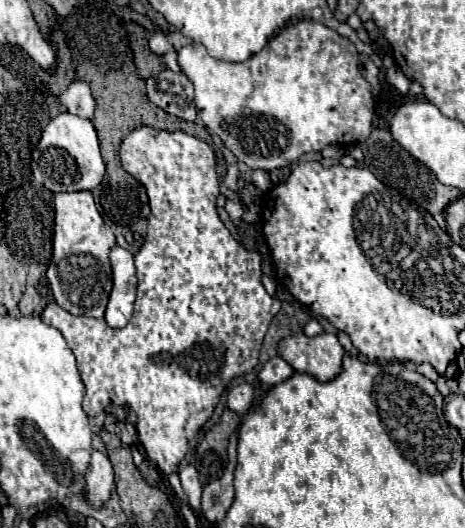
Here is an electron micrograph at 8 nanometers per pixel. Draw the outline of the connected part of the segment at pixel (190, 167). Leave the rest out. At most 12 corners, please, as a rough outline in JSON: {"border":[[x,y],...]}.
{"border":[[139,127],[127,327],[49,303],[83,411],[177,473],[281,301],[217,215],[215,153]]}

